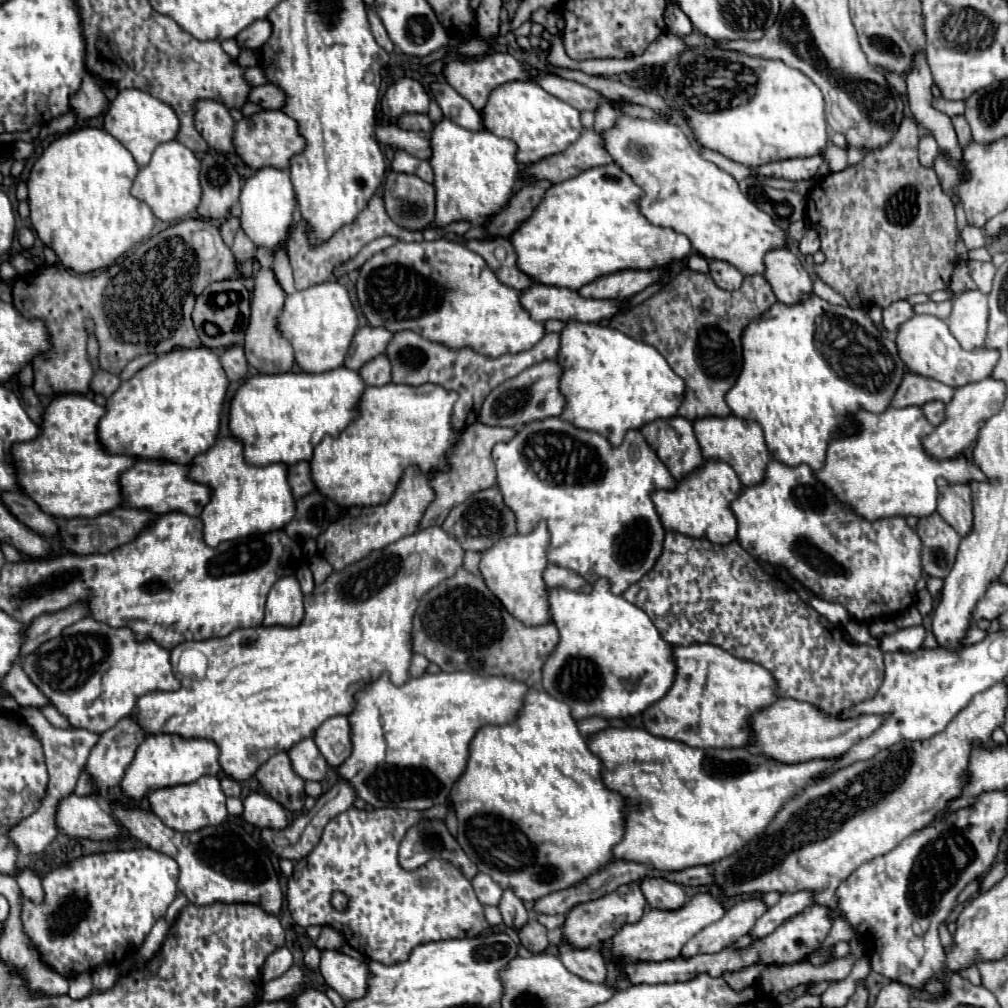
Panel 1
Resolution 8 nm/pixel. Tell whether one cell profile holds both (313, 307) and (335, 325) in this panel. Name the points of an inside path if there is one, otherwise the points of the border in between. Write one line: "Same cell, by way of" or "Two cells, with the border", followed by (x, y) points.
Same cell, by way of (334, 317)

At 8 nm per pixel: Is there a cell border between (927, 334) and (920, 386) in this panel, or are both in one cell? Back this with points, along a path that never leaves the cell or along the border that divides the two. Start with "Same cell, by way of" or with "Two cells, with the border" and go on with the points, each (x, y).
Two cells, with the border (907, 371), (928, 377), (929, 379), (935, 379), (935, 381), (940, 381), (954, 388)

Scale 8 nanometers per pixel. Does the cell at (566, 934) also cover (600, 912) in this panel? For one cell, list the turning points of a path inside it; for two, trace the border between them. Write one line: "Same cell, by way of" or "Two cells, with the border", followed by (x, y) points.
Same cell, by way of (585, 923)

